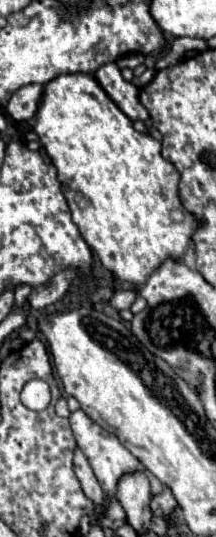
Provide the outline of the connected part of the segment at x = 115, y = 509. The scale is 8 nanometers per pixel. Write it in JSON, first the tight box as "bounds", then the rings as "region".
{"bounds":[69,409,145,521],"region":[[[81,409],[75,411],[75,413],[71,413],[69,421],[71,421],[71,429],[73,429],[73,435],[75,435],[75,439],[77,439],[79,449],[81,449],[81,451],[85,453],[85,457],[89,459],[89,463],[91,463],[91,467],[93,467],[93,473],[97,475],[103,491],[105,491],[107,497],[109,497],[109,515],[107,515],[107,517],[112,520],[126,521],[125,511],[123,507],[119,505],[119,501],[115,499],[115,485],[117,485],[117,481],[121,479],[121,475],[125,475],[125,473],[129,473],[129,471],[139,471],[139,469],[143,471],[145,467],[139,463],[137,457],[133,457],[133,455],[119,443],[119,439],[117,439],[115,435],[107,433],[105,429],[101,429],[101,427],[99,427],[95,421],[91,421]]]}

